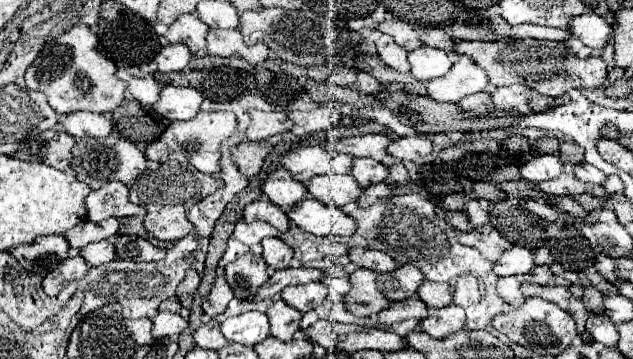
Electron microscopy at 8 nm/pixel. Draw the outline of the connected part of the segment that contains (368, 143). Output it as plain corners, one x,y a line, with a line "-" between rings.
357,134
357,136
345,136
331,142
325,142
325,146
337,152
345,152
351,156
369,156
373,160
383,162
387,154
387,146
391,144
391,138
385,134

